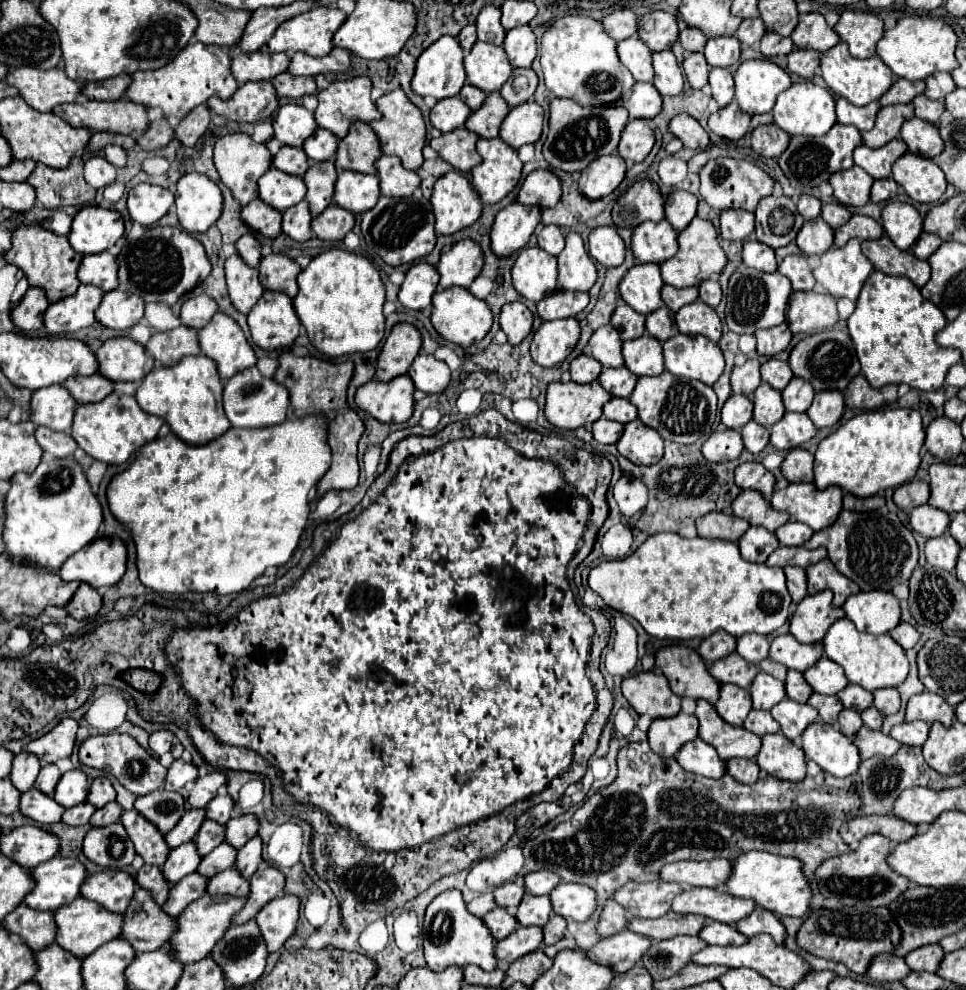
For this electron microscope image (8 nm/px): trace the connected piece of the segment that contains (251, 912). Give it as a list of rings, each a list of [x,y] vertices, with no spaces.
[[[267,863],[261,865],[249,881],[251,881],[249,901],[243,907],[243,911],[235,915],[237,925],[243,925],[249,919],[253,919],[271,899],[283,895],[283,887],[285,887],[285,875],[277,867],[271,867]]]

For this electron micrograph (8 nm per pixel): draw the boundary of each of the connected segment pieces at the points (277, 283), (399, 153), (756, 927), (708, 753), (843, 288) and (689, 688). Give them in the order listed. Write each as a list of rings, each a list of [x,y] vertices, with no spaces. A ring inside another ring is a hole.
[[[271,253],[259,263],[259,281],[269,291],[283,291],[291,299],[297,295],[297,275],[301,267],[287,255]]]
[[[395,89],[391,93],[385,93],[383,97],[379,97],[375,101],[377,109],[381,111],[381,119],[369,123],[371,129],[375,131],[379,145],[381,145],[381,153],[383,155],[395,155],[401,159],[405,169],[417,169],[423,163],[423,155],[421,149],[425,145],[425,123],[421,117],[421,111],[405,97],[403,89]]]
[[[757,907],[757,911],[753,911],[749,917],[739,921],[735,927],[739,927],[739,931],[743,931],[743,935],[747,935],[747,937],[755,937],[759,933],[769,933],[775,939],[775,943],[779,943],[779,945],[787,937],[787,929],[783,927],[781,919],[763,907]]]
[[[701,739],[685,743],[675,759],[685,771],[691,771],[701,777],[719,779],[725,775],[725,761],[721,761],[717,751]]]
[[[851,239],[845,247],[831,247],[813,269],[815,281],[833,297],[847,297],[857,301],[859,291],[873,271],[871,261],[861,253],[861,241]]]
[[[671,645],[655,655],[655,667],[667,677],[669,687],[679,697],[691,697],[695,701],[705,699],[717,703],[719,683],[709,675],[699,653],[685,645]]]

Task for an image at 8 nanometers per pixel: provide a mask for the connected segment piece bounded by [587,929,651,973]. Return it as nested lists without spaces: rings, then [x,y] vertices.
[[[625,929],[613,937],[601,939],[601,943],[589,949],[587,953],[591,953],[595,961],[609,965],[615,973],[625,973],[641,961],[649,947],[651,947],[649,937]]]

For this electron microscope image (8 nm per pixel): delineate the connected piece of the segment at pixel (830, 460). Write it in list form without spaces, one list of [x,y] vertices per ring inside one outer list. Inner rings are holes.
[[[897,407],[859,413],[819,443],[813,469],[815,485],[817,489],[837,485],[855,497],[871,497],[889,487],[899,487],[915,477],[923,439],[923,421],[915,409]]]

